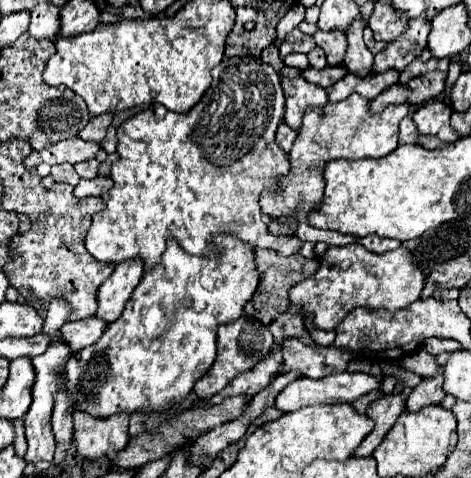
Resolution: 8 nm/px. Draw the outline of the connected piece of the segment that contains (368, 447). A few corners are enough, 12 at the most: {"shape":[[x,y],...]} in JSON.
{"shape":[[384,394],[366,414],[374,430],[354,456],[372,456],[396,418],[404,412],[402,394]]}

